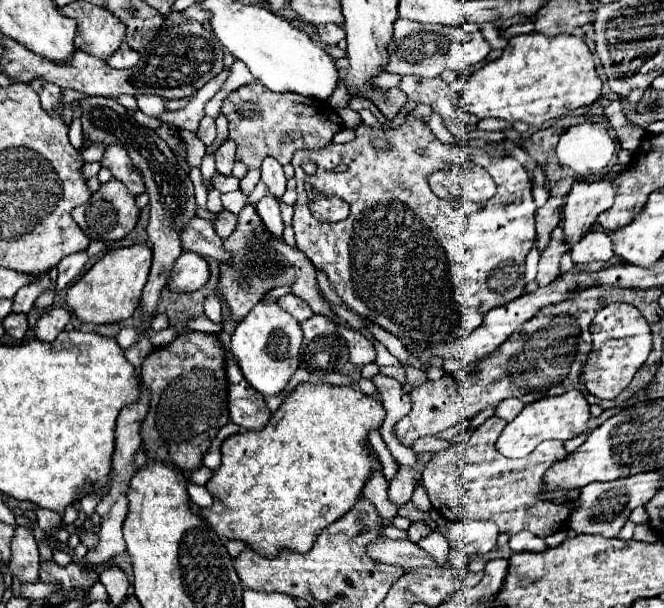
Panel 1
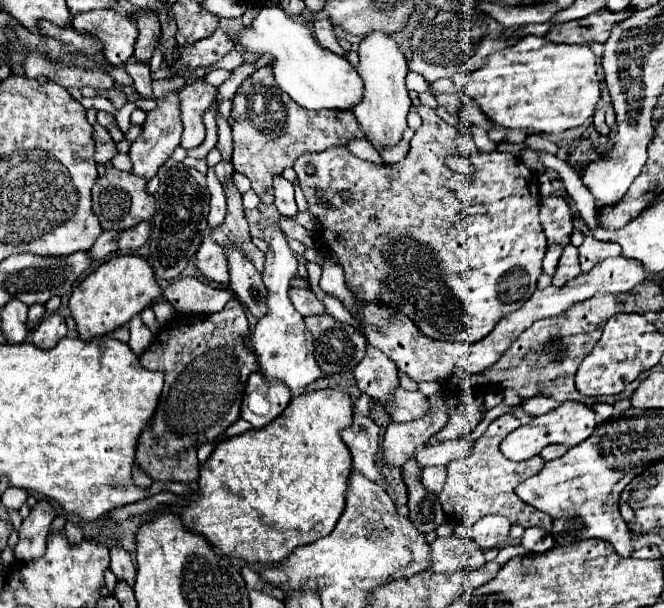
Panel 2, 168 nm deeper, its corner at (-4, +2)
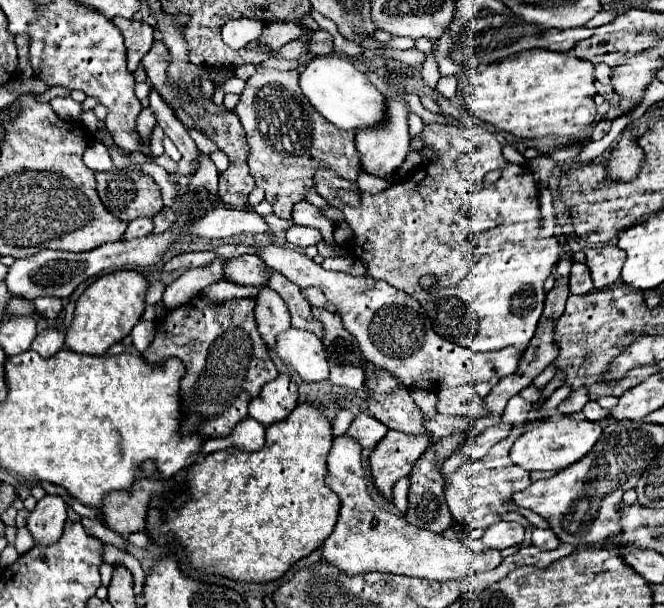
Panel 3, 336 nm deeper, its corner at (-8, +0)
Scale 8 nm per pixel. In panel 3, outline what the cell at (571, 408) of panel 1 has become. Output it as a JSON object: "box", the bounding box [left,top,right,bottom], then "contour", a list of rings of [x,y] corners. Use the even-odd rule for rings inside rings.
{"box":[511,416,603,470],"contour":[[[563,416],[557,422],[539,422],[529,432],[519,436],[511,448],[511,460],[513,464],[525,468],[525,470],[563,470],[577,460],[581,460],[599,440],[603,428],[599,422],[587,422],[577,420],[573,416]]]}

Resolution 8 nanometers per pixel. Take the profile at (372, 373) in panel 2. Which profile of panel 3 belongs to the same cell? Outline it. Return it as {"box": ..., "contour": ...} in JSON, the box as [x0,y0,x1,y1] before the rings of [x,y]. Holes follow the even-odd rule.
{"box":[369,388,427,434],"contour":[[[399,388],[389,396],[371,394],[369,412],[373,418],[383,422],[387,428],[405,434],[427,434],[423,428],[423,412],[409,396],[407,388]]]}

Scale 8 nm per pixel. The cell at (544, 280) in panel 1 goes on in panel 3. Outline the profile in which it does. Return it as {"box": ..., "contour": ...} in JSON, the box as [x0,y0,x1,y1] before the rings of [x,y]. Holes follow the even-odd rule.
{"box":[569,264,593,294],"contour":[[[573,264],[571,276],[569,276],[569,290],[571,294],[587,294],[593,290],[593,280],[589,274],[589,268],[585,264]]]}

